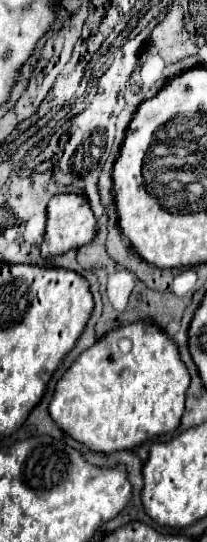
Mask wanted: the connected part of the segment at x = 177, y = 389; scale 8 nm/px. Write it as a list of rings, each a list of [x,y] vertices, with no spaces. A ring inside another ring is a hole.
[[[133,322],[105,334],[73,362],[73,366],[55,386],[49,414],[61,430],[65,430],[77,442],[89,446],[95,452],[109,454],[115,450],[133,450],[145,440],[165,432],[173,432],[179,426],[189,384],[191,376],[181,362],[179,348],[173,338],[151,322]],[[121,340],[129,340],[131,348],[123,350]]]

